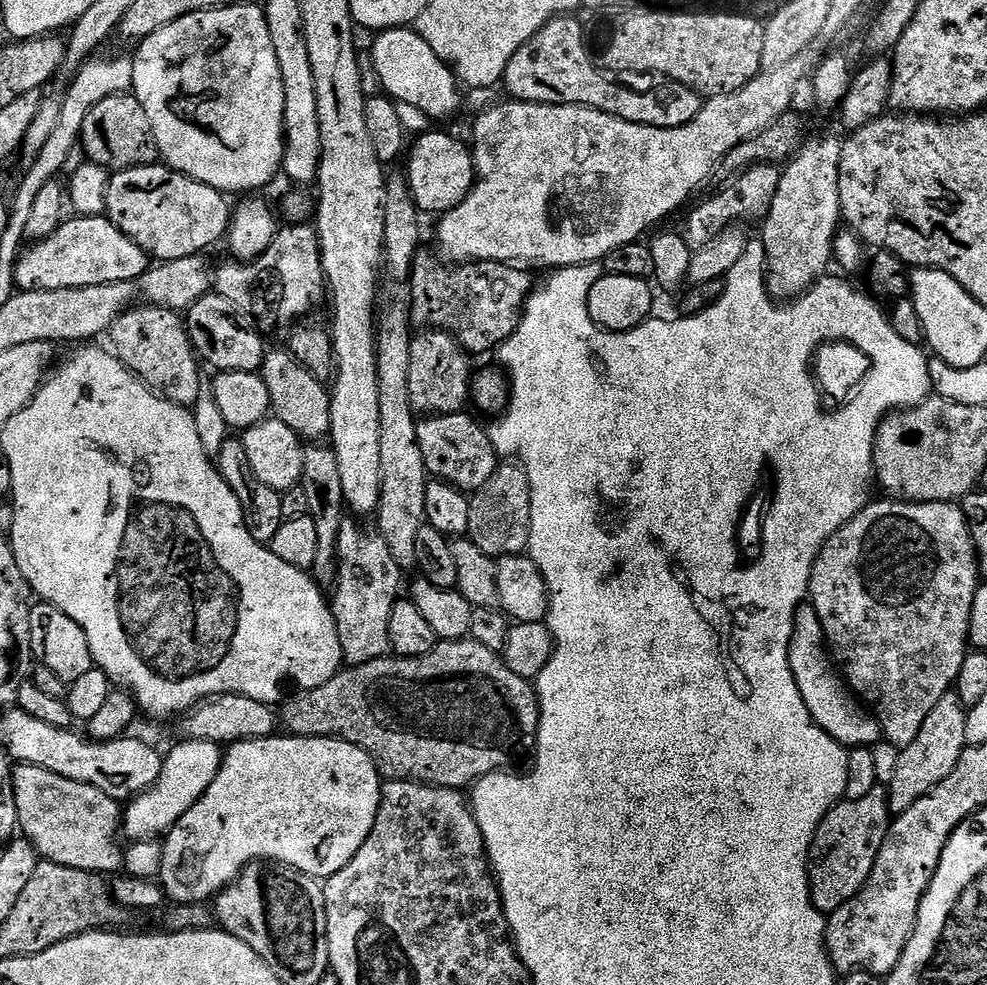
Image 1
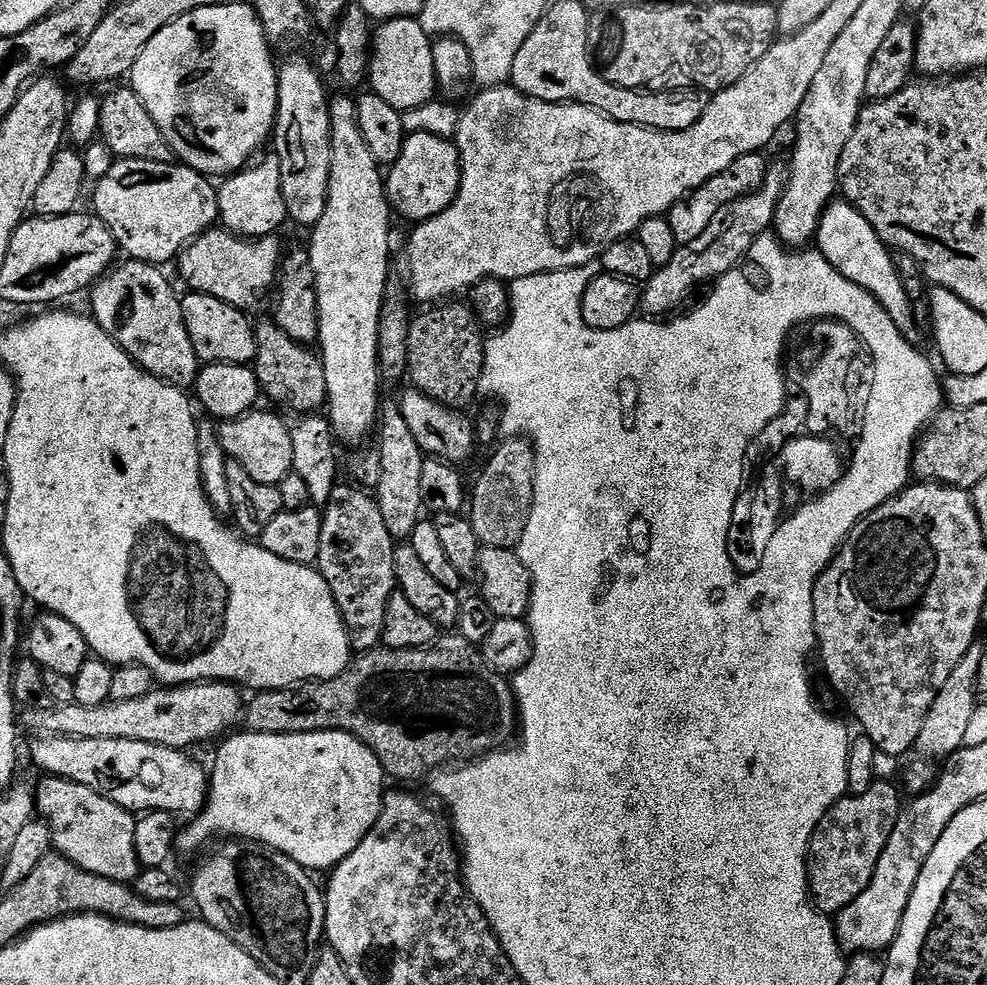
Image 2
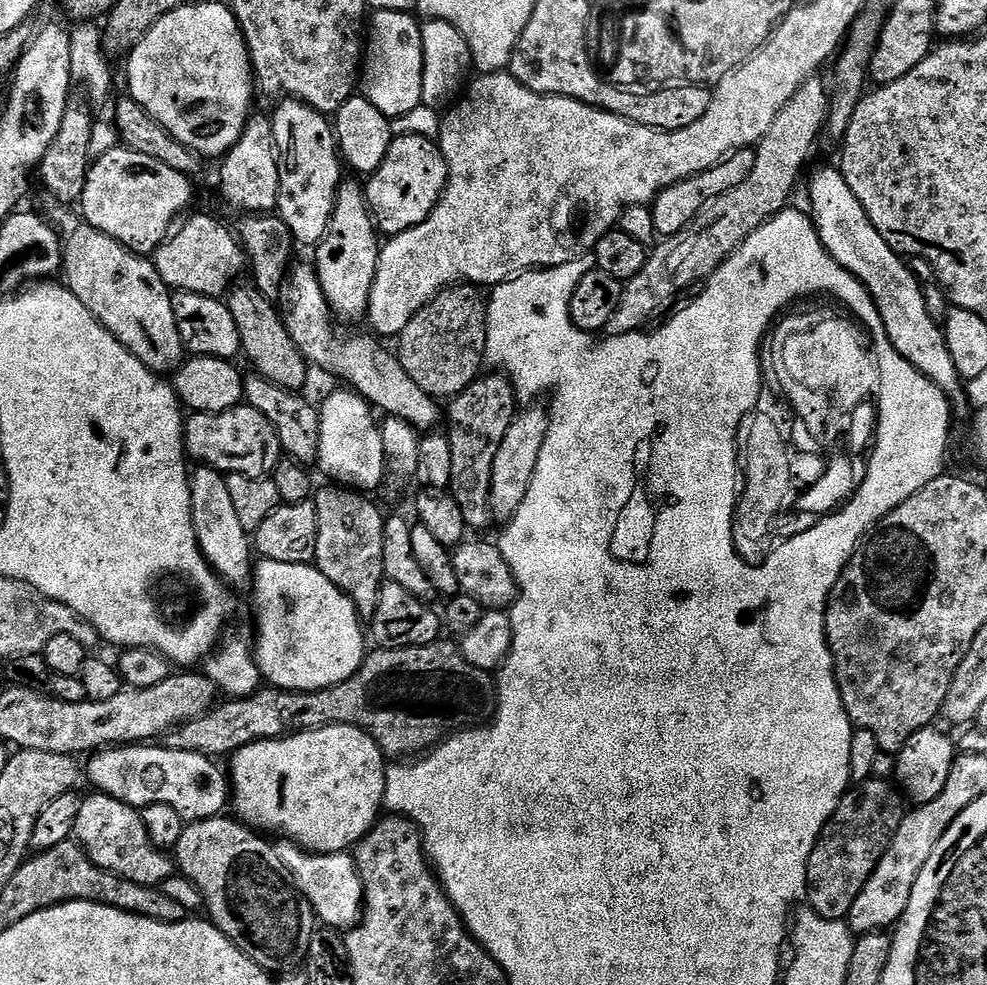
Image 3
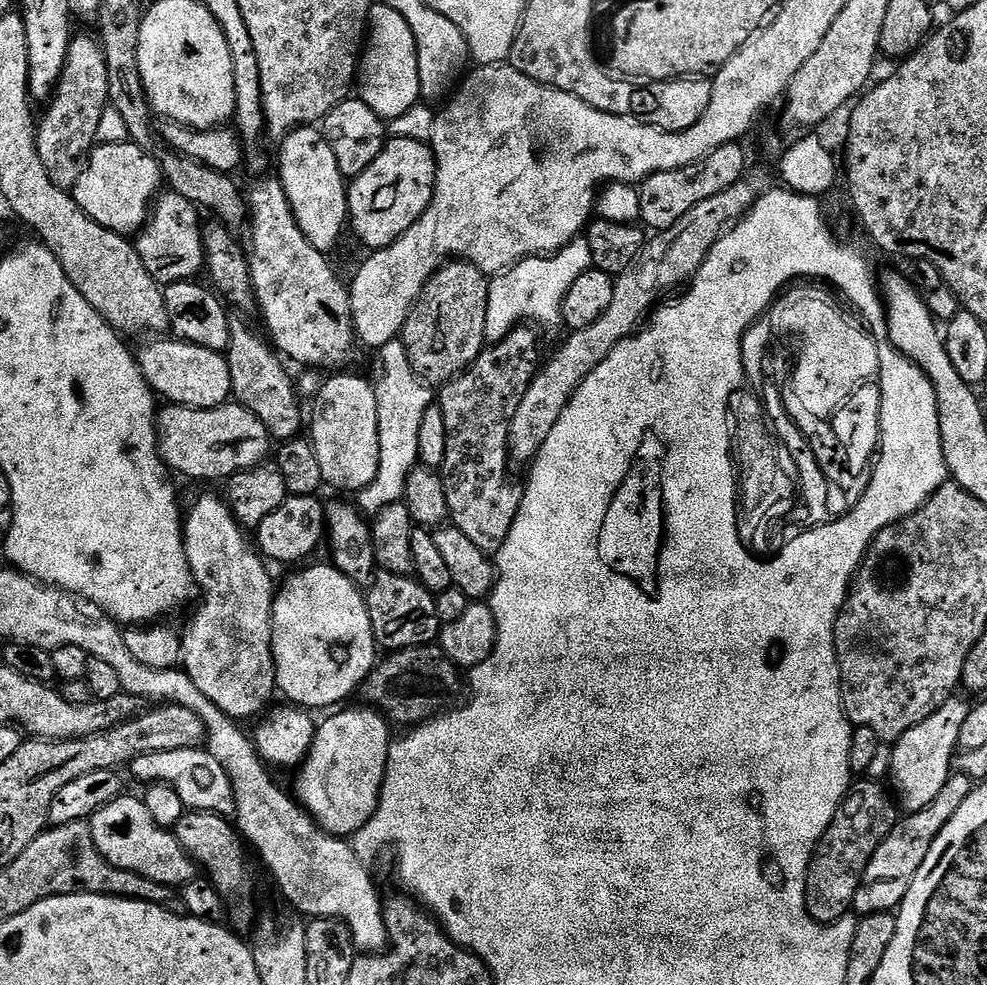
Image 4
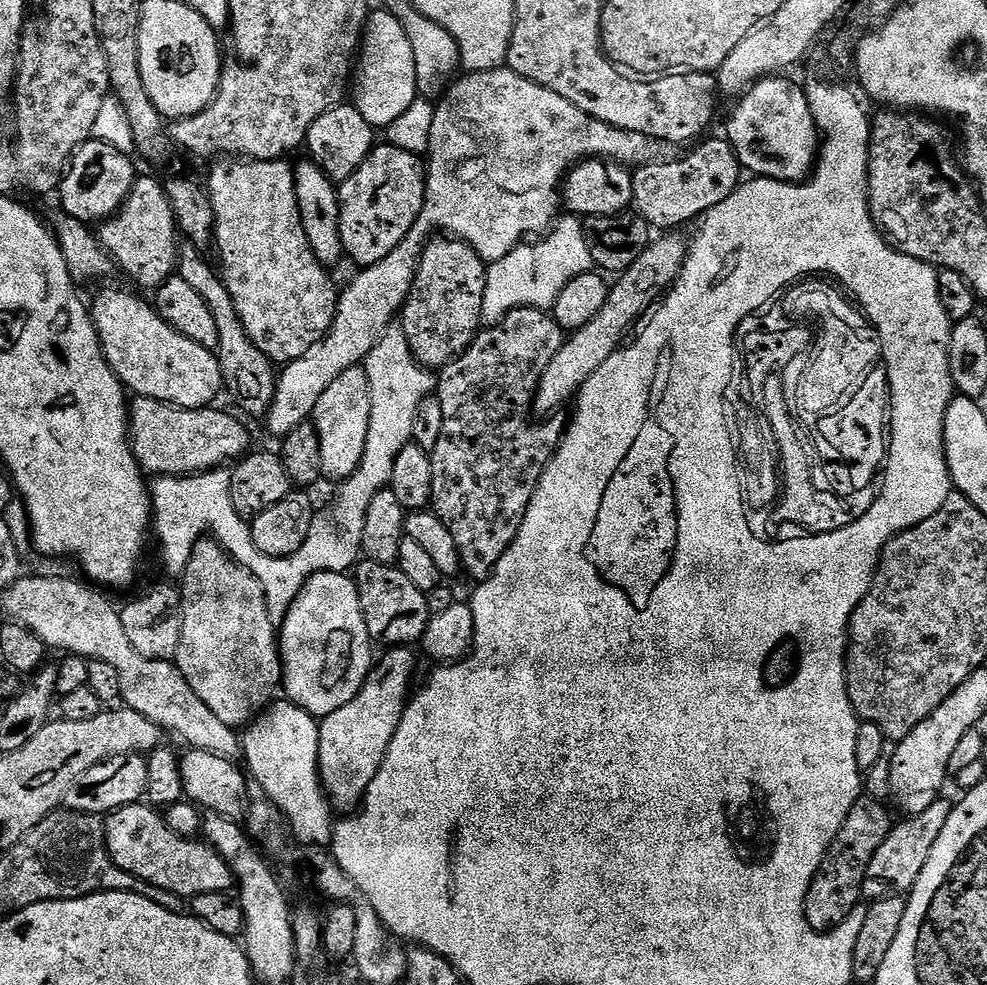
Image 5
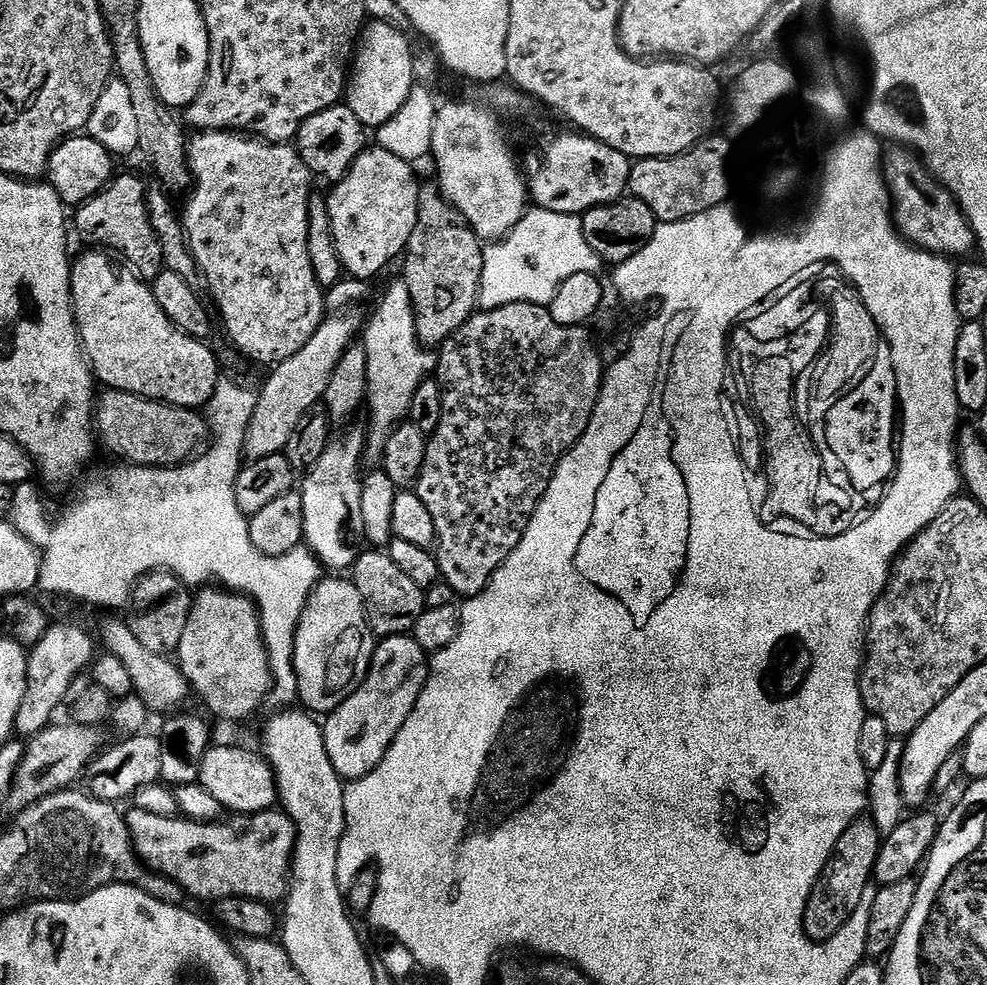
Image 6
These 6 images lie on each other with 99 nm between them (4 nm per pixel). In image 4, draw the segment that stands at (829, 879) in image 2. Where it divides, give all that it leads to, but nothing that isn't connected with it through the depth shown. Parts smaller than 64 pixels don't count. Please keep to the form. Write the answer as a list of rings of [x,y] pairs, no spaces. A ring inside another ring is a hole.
[[[871,778],[857,779],[834,814],[834,822],[830,822],[818,842],[808,867],[804,901],[810,918],[820,924],[829,926],[853,911],[852,903],[864,883],[866,866],[870,866],[878,846],[894,830],[898,804],[884,786]]]

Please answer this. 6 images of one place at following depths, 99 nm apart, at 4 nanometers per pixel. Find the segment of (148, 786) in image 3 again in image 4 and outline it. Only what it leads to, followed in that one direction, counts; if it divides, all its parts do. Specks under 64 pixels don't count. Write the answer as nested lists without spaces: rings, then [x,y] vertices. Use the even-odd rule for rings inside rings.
[[[204,748],[190,750],[166,750],[162,754],[146,754],[132,761],[130,771],[141,780],[141,785],[170,784],[178,790],[185,809],[194,812],[217,812],[219,816],[231,817],[235,810],[234,790],[226,770]]]

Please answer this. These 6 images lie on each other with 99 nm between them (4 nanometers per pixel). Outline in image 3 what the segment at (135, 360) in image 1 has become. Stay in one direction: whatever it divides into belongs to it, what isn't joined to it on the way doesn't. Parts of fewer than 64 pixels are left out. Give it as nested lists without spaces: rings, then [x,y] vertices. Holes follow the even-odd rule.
[[[56,206],[50,220],[62,237],[62,268],[65,273],[68,271],[66,287],[74,294],[74,298],[78,298],[78,302],[82,302],[82,306],[94,314],[96,321],[110,334],[114,334],[114,338],[118,338],[118,342],[122,342],[122,346],[126,346],[126,350],[130,350],[130,354],[134,354],[134,358],[138,358],[138,362],[145,364],[151,372],[175,373],[186,359],[186,349],[178,334],[178,322],[174,322],[173,289],[162,282],[155,263],[149,257],[140,256],[122,246],[114,238],[94,230],[94,226],[85,224],[79,211],[71,207]]]

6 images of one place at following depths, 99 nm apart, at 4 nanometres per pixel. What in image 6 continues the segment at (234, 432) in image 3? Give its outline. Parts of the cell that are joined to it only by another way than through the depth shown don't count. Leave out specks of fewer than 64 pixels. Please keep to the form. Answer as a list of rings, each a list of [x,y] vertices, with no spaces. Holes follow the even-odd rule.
[[[111,390],[99,393],[94,405],[94,428],[103,447],[105,444],[114,455],[125,456],[129,465],[141,468],[187,464],[205,447],[210,436],[210,425],[199,411]]]

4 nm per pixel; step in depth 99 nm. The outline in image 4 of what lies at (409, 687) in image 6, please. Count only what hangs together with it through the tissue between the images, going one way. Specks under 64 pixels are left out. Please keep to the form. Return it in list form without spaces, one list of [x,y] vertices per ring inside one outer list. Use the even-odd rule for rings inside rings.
[[[364,706],[361,709],[361,712],[337,711],[332,714],[337,714],[337,716],[330,717],[325,724],[321,723],[316,729],[312,745],[308,747],[308,755],[305,756],[303,764],[299,765],[298,771],[295,773],[297,776],[294,796],[301,808],[305,809],[325,832],[341,838],[355,837],[356,832],[362,830],[362,826],[366,826],[366,822],[370,822],[380,801],[380,791],[386,774],[390,747],[389,721],[371,707]]]

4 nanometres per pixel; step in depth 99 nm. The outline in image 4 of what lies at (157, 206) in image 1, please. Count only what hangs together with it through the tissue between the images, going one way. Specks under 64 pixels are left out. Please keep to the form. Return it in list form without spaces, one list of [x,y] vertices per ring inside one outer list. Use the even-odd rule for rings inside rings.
[[[134,143],[102,144],[92,149],[75,188],[71,189],[73,198],[80,209],[98,226],[116,232],[119,236],[131,237],[150,219],[150,209],[164,184],[157,157],[147,148]]]

